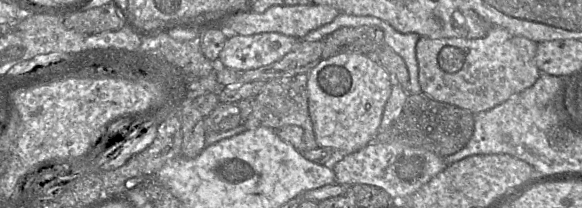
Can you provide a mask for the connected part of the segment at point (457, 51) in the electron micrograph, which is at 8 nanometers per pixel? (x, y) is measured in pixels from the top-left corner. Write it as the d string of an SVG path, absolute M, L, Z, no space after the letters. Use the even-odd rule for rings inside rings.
M492 29L482 38L421 36L416 45L416 55L422 91L437 101L453 104L473 112L491 109L536 82L540 75L540 69L535 63L537 46L537 42L510 33L505 29Z

